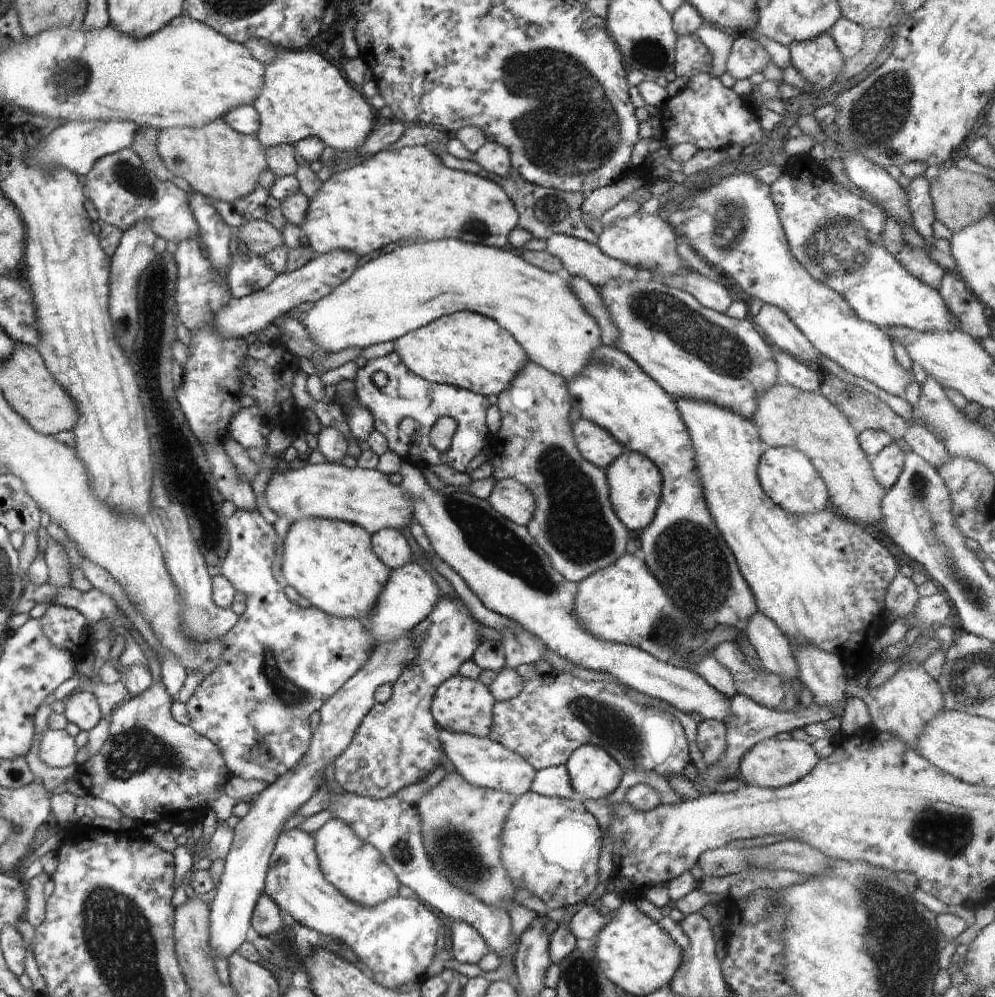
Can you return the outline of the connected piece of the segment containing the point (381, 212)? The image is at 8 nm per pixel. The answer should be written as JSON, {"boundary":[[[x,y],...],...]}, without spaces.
{"boundary":[[[405,146],[404,148],[396,148],[396,150],[388,150],[388,152],[378,151],[370,160],[354,166],[354,168],[348,167],[340,171],[335,171],[333,176],[322,182],[316,195],[309,200],[307,212],[305,213],[301,230],[303,235],[308,237],[310,241],[309,245],[316,255],[324,255],[335,249],[345,249],[358,254],[360,258],[374,252],[374,250],[380,250],[380,248],[390,244],[392,242],[400,242],[400,240],[406,240],[406,242],[412,242],[414,238],[422,238],[422,240],[432,240],[432,238],[454,238],[454,240],[462,240],[464,242],[488,245],[494,248],[502,248],[508,241],[508,234],[518,226],[518,212],[513,208],[511,200],[506,196],[503,187],[498,186],[496,182],[489,178],[482,178],[482,176],[476,176],[476,174],[470,174],[470,172],[464,172],[448,168],[428,146]]]}

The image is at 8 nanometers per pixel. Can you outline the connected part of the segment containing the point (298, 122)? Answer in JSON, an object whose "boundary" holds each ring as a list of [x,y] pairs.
{"boundary":[[[278,48],[270,63],[263,66],[263,86],[251,105],[259,115],[260,127],[254,134],[257,142],[264,148],[282,144],[296,145],[307,137],[320,138],[334,151],[352,151],[362,146],[373,126],[370,103],[359,88],[350,84],[328,60],[310,48],[289,50]]]}

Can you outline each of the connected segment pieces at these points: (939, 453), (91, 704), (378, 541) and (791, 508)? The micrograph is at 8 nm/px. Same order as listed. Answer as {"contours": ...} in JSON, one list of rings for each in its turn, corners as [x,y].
{"contours":[[[[911,424],[906,430],[903,439],[912,448],[912,453],[920,456],[932,467],[940,467],[950,456],[944,444],[927,428],[926,424]]],[[[79,690],[65,697],[63,702],[67,708],[63,716],[70,723],[76,724],[81,731],[88,733],[103,720],[96,696],[90,692]]],[[[384,528],[376,534],[371,534],[371,542],[374,554],[390,570],[404,566],[412,560],[410,544],[399,530]]],[[[790,447],[765,448],[758,463],[758,478],[766,496],[790,514],[814,514],[829,505],[828,489],[810,459]]]]}

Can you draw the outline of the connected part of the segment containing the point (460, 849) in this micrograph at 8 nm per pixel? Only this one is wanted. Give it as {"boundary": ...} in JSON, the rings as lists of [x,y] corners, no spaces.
{"boundary":[[[454,772],[447,774],[439,784],[436,784],[430,792],[420,798],[418,803],[414,804],[421,819],[421,837],[434,867],[456,887],[471,893],[482,903],[502,907],[506,912],[516,905],[513,900],[516,888],[501,864],[499,839],[502,824],[506,821],[516,798],[515,795],[498,790],[474,787],[472,784],[466,783],[460,774]]]}

